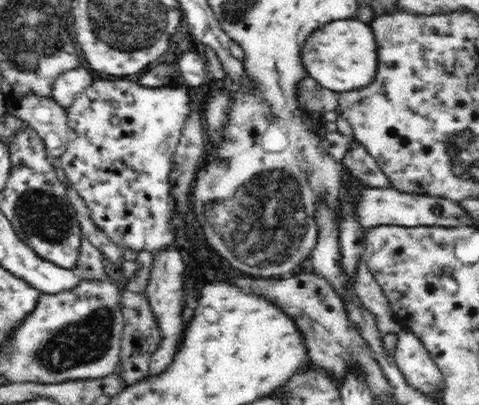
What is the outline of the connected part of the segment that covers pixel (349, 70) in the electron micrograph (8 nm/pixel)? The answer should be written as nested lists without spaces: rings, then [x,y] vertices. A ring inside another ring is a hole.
[[[354,18],[331,20],[308,32],[298,50],[298,63],[304,74],[320,87],[336,93],[366,85],[374,75],[376,58],[375,43],[368,23]]]

